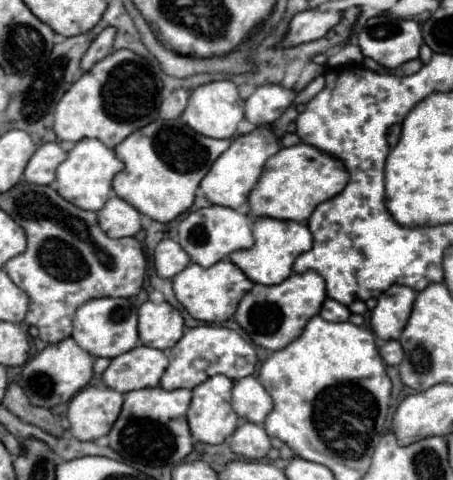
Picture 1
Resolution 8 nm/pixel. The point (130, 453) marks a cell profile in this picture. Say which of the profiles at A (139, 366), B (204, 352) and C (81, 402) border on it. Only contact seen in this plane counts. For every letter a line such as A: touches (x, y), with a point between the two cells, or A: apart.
A: touches (141, 388)
B: touches (174, 388)
C: touches (113, 424)

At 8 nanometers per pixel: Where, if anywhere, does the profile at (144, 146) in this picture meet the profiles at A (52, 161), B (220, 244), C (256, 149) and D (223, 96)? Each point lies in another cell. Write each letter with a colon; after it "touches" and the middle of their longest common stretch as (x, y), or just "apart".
A: apart
B: touches (183, 215)
C: touches (215, 161)
D: touches (204, 134)

